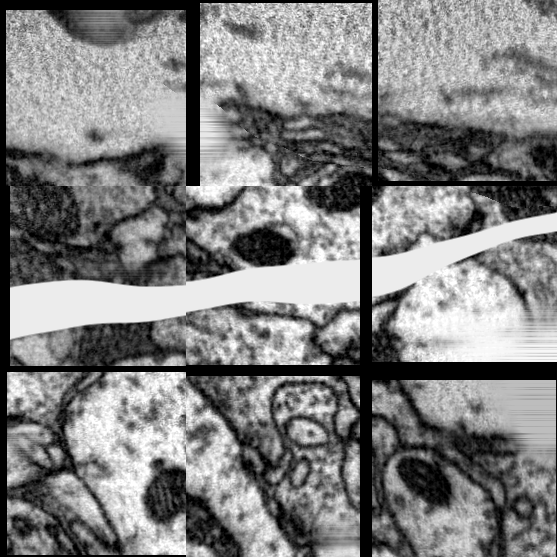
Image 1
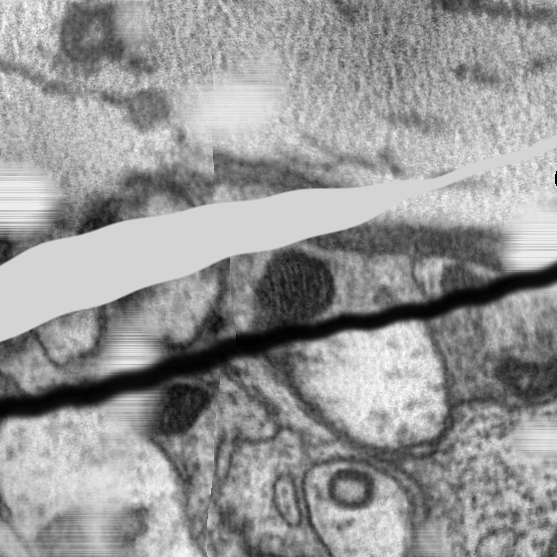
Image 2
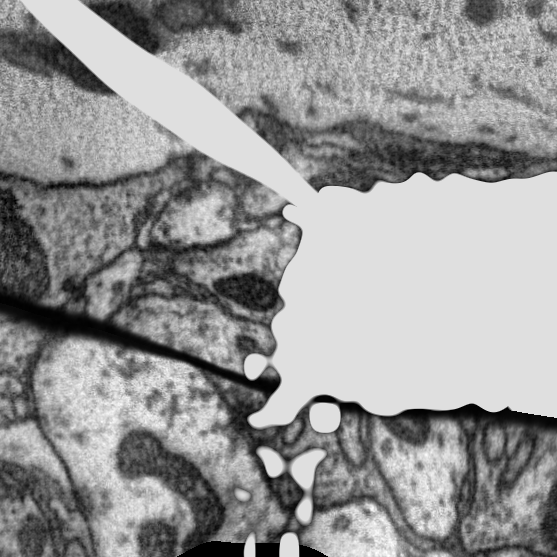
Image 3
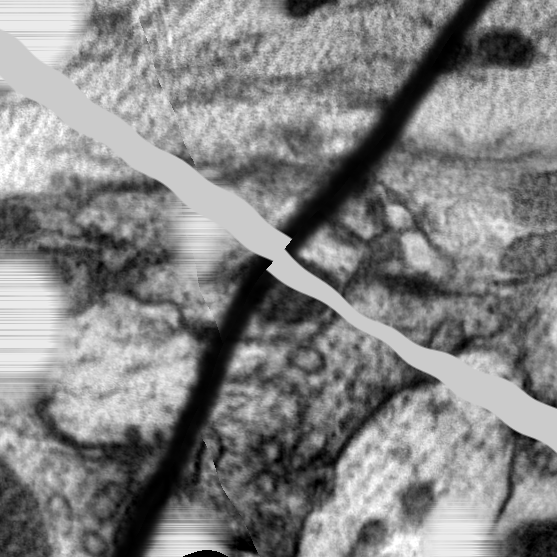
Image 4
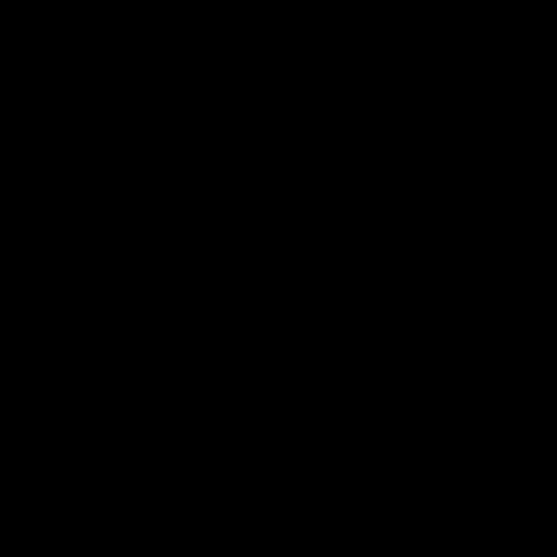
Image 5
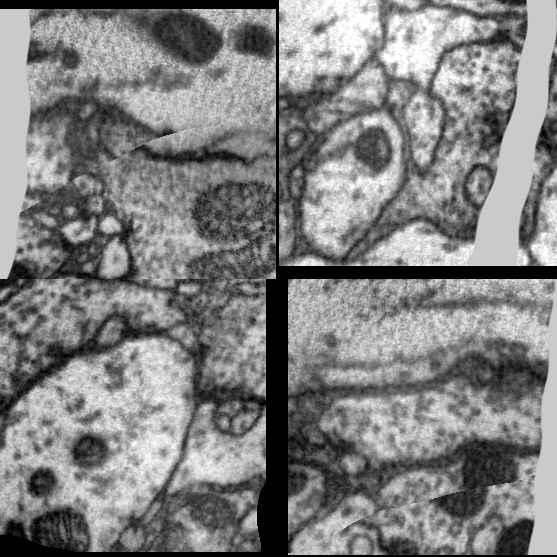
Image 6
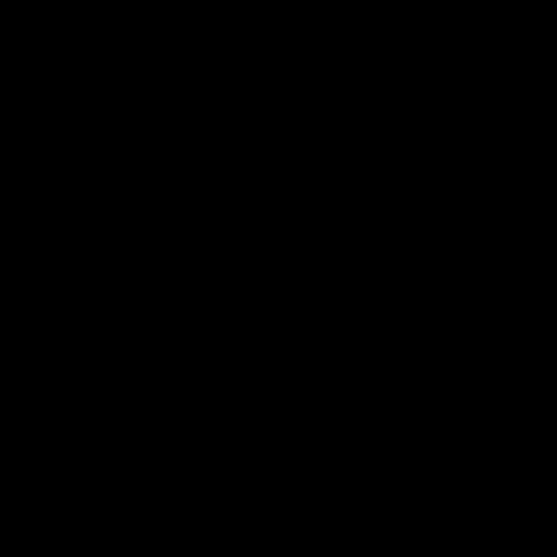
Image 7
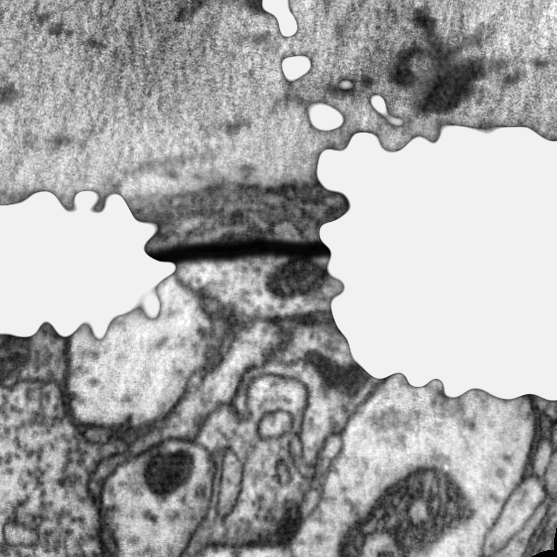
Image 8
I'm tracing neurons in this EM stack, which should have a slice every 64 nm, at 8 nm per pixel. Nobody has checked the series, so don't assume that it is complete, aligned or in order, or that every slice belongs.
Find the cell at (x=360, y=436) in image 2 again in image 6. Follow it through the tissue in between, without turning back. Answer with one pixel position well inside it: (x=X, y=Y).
(x=300, y=35)

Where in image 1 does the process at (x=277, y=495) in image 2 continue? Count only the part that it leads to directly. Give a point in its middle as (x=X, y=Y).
(x=238, y=355)

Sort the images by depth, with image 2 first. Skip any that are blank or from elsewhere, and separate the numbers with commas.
2, 8, 1, 3, 4, 6

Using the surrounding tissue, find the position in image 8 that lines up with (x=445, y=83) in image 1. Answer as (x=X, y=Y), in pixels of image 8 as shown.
(x=109, y=166)

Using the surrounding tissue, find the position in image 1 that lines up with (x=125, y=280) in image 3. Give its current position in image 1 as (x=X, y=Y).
(x=154, y=234)

